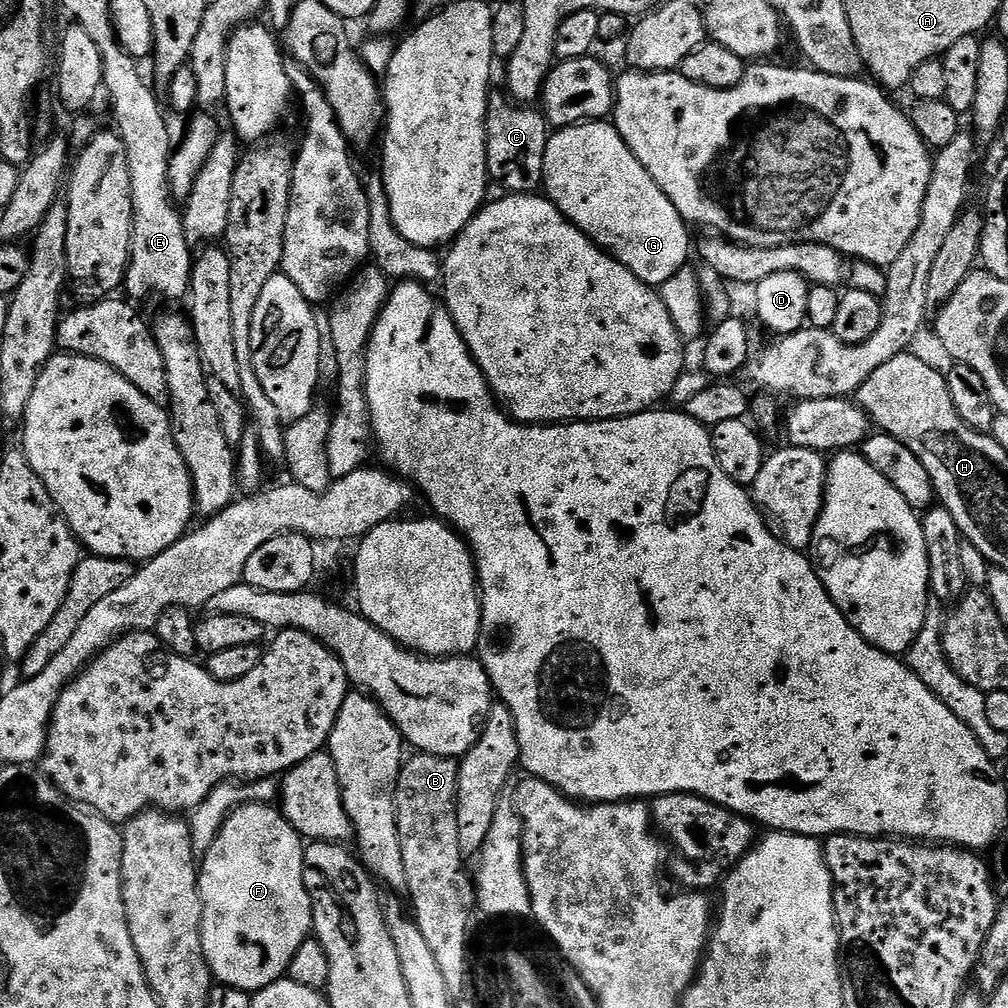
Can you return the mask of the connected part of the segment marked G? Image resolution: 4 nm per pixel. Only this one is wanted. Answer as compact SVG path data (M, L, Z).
M593 120L573 124L553 131L548 138L546 158L544 159L544 183L547 199L556 205L557 210L573 226L584 232L596 247L613 256L622 266L626 266L644 284L659 286L665 284L680 268L689 263L688 231L689 225L678 214L674 202L650 178L650 174L634 158L630 146L618 134L615 123Z

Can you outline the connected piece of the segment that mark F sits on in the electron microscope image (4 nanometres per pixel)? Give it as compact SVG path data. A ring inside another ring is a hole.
M243 804L226 818L218 838L214 838L214 846L210 846L208 852L203 853L198 864L200 878L200 901L202 902L202 950L208 959L208 965L213 977L224 983L225 989L237 988L249 994L261 992L266 986L270 986L275 980L285 979L288 967L292 959L298 954L298 948L302 942L309 939L312 927L312 899L306 890L304 881L304 850L306 844L299 832L288 821L279 807L270 804Z

